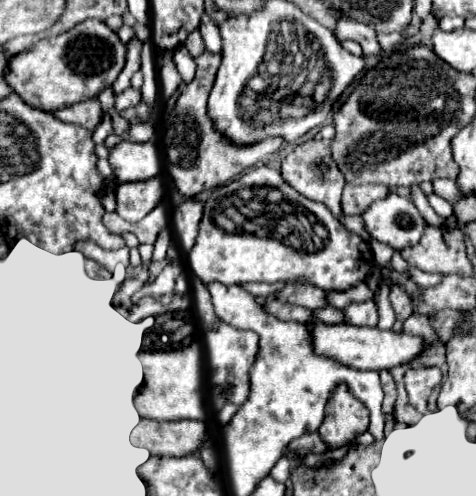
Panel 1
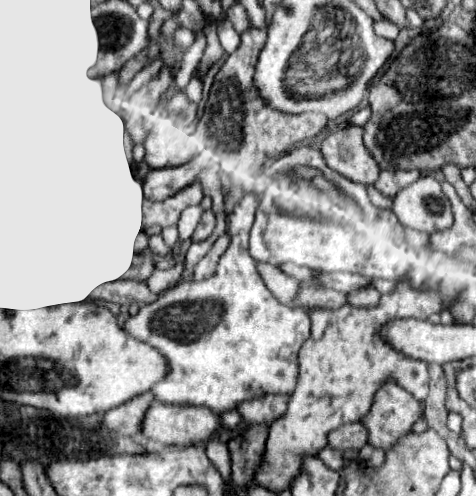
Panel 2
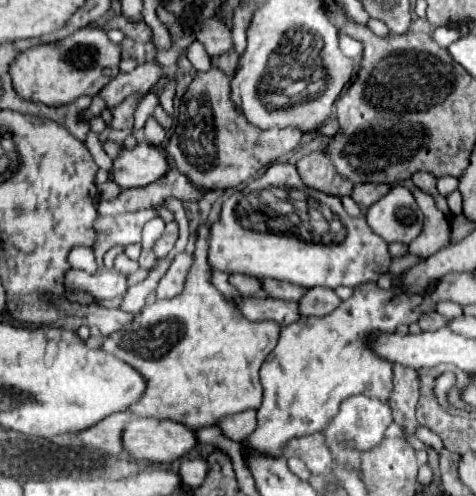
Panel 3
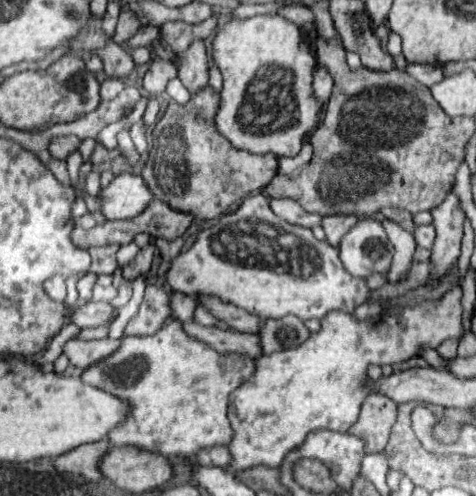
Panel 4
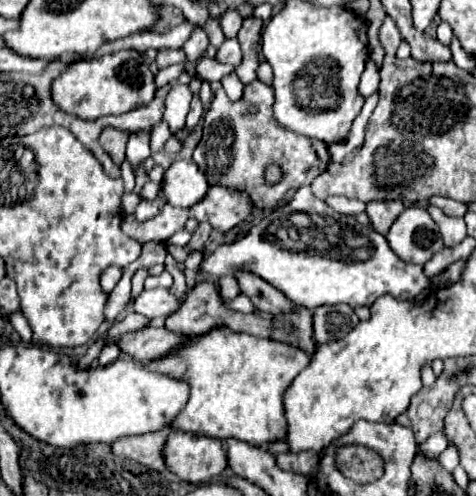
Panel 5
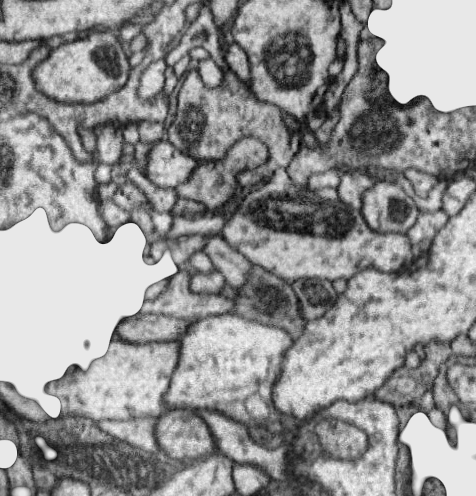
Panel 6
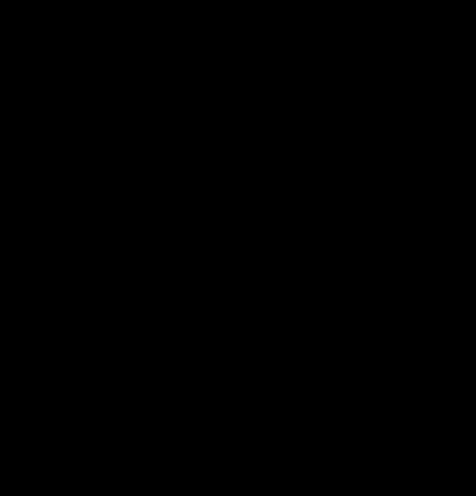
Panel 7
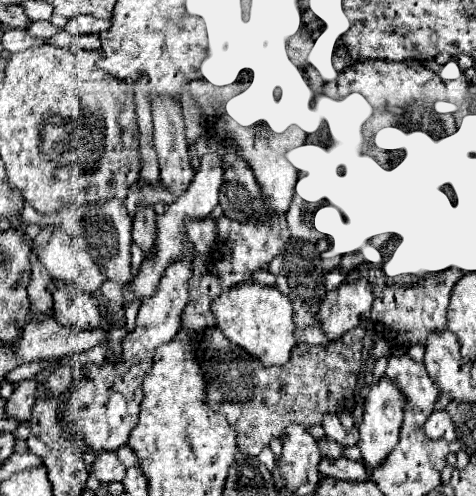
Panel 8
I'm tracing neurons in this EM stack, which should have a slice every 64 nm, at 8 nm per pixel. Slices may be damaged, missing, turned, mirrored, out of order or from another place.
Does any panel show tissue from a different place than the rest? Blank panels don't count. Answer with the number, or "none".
8

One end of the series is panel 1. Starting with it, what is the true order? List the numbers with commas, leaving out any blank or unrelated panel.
1, 2, 3, 4, 5, 6

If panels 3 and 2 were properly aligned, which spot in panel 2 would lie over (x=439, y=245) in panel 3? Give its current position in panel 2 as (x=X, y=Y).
(x=461, y=234)

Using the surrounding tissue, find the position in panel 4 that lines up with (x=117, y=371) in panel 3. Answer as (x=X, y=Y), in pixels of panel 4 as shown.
(x=86, y=400)

